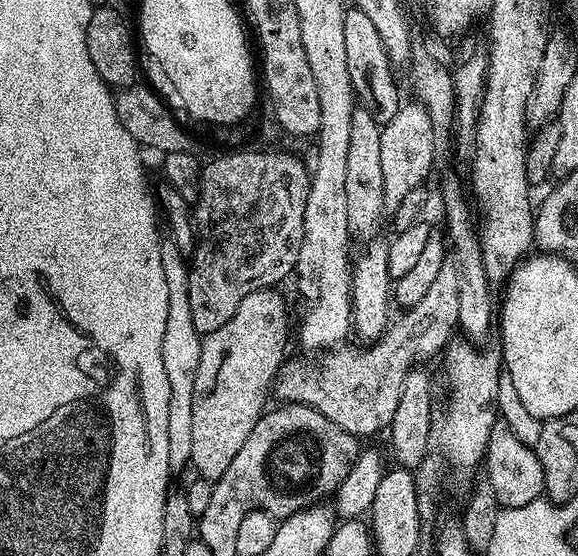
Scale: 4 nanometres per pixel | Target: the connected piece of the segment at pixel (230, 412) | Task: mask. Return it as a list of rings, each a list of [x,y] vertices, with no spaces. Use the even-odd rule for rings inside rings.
[[[276,288],[254,290],[254,294],[246,294],[234,310],[234,318],[226,322],[226,326],[218,326],[218,330],[207,333],[202,339],[202,358],[198,362],[198,374],[194,377],[194,443],[190,454],[191,467],[196,467],[195,475],[201,480],[216,481],[226,474],[226,470],[234,462],[238,450],[242,450],[246,438],[250,438],[250,430],[260,421],[266,411],[264,403],[268,400],[268,388],[276,383],[276,375],[280,373],[280,365],[286,359],[288,348],[288,304],[284,296]]]

